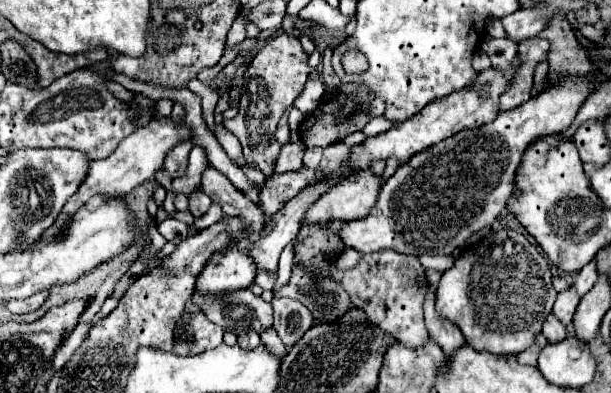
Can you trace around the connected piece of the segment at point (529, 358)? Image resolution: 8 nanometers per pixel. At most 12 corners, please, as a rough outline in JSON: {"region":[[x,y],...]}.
{"region":[[543,335],[535,339],[529,349],[517,355],[521,365],[537,365],[543,345]]}

